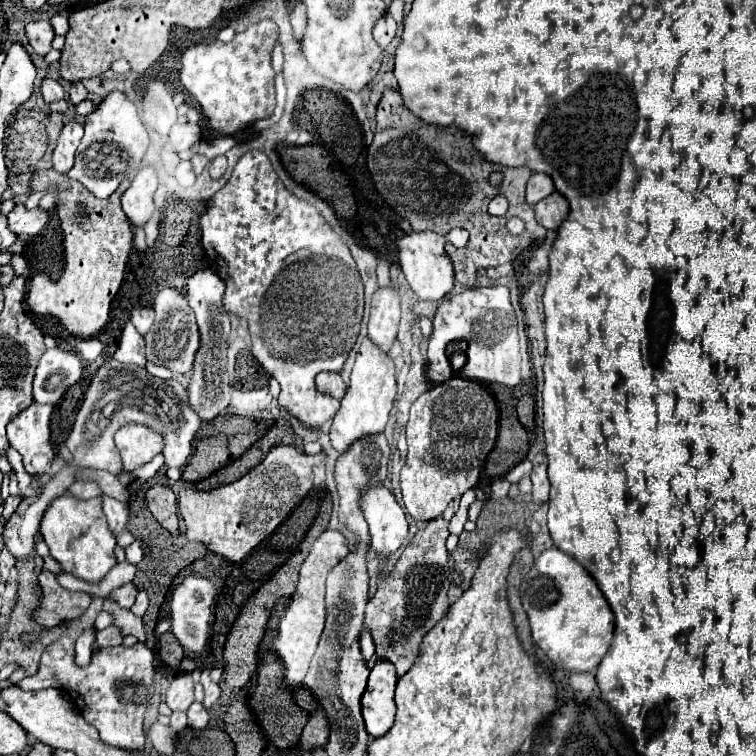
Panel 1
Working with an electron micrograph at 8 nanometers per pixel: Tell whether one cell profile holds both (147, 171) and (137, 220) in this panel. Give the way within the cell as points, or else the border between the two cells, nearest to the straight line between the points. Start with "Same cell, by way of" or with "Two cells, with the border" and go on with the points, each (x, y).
Same cell, by way of (142, 196)

